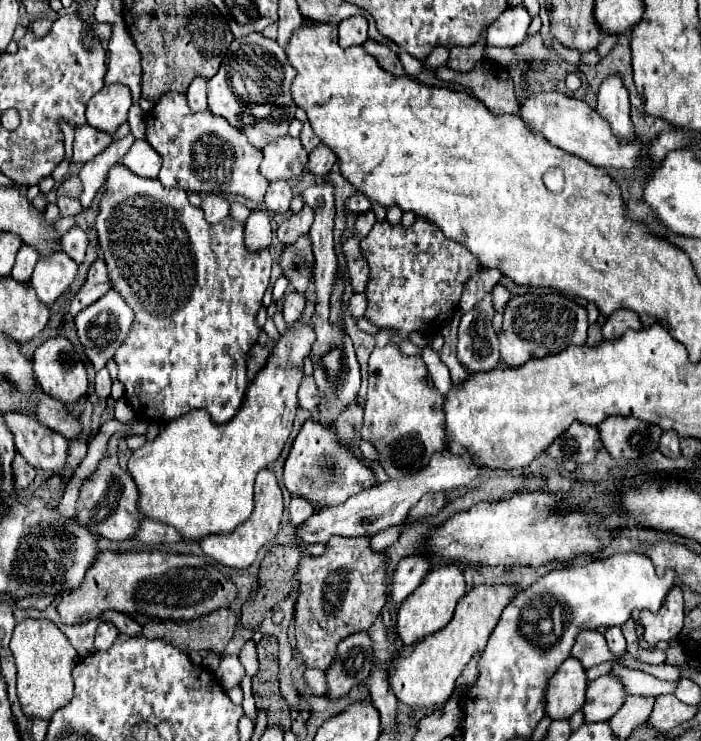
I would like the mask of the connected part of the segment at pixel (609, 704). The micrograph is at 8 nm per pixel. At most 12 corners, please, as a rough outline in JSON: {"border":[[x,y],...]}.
{"border":[[606,674],[586,686],[584,720],[604,722],[624,702],[622,684]]}

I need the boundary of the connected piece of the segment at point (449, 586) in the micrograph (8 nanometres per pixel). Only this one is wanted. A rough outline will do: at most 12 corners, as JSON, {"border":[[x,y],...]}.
{"border":[[460,566],[432,568],[398,608],[404,644],[444,628],[464,594]]}

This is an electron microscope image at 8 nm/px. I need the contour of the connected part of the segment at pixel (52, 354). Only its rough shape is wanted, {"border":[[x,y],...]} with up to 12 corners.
{"border":[[66,336],[48,338],[32,364],[48,396],[74,404],[86,392],[84,362]]}

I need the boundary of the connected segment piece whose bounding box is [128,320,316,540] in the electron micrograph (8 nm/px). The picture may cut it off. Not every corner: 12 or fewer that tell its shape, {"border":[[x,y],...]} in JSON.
{"border":[[316,336],[278,338],[232,420],[166,422],[128,470],[140,514],[228,534],[276,462]]}

